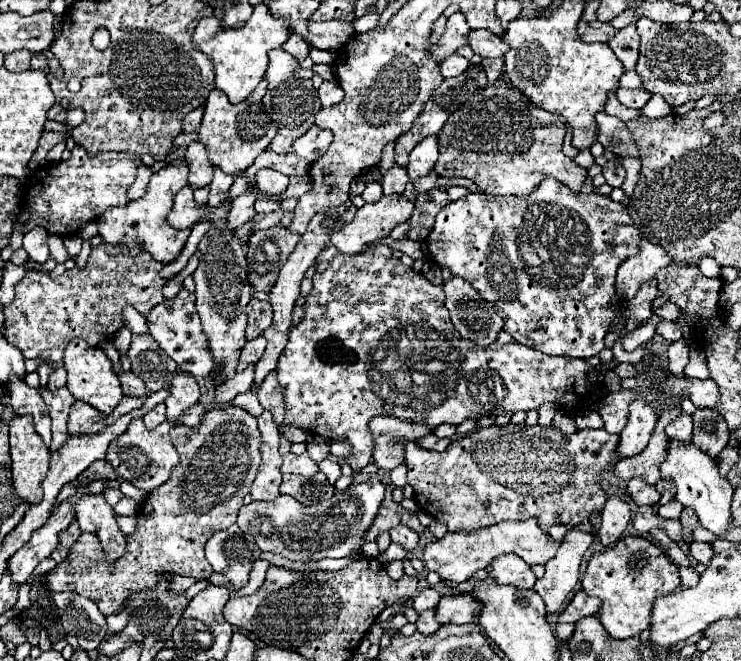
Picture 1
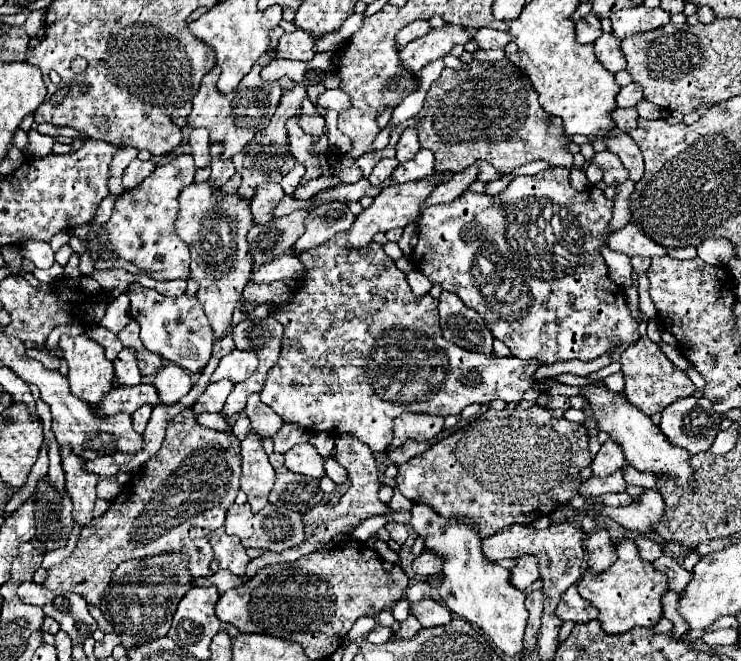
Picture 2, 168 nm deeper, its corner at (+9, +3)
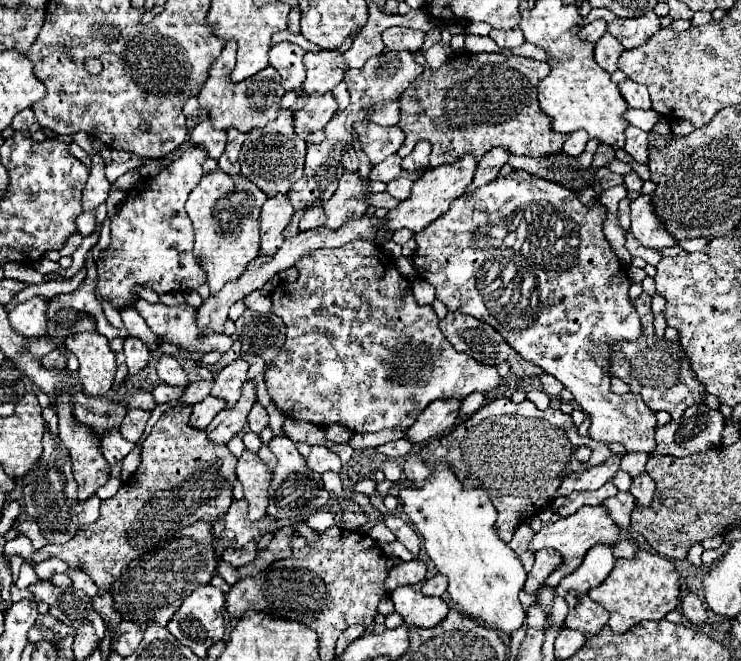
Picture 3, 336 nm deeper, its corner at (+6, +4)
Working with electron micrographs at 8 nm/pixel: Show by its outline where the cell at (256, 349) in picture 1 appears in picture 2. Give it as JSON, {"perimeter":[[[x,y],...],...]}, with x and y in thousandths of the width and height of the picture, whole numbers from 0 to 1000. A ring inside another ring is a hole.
{"perimeter":[[[317,528],[309,537],[304,537],[290,564],[285,567],[285,576],[296,576],[296,573],[312,573],[314,579],[325,579],[333,570],[339,570],[339,564],[347,558],[347,534],[339,528]]]}

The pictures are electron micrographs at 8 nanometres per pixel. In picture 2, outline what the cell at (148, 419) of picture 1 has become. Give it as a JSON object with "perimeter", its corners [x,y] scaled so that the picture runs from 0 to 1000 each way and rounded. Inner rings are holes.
{"perimeter":[[[193,613],[190,619],[185,619],[185,622],[177,628],[177,634],[179,634],[179,649],[182,649],[185,655],[193,655],[193,652],[196,652],[198,637],[201,637],[201,631],[204,631],[204,622],[206,622],[206,613]]]}

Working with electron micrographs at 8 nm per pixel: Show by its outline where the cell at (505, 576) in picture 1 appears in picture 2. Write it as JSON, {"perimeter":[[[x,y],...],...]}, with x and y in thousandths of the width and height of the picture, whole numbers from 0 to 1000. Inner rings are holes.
{"perimeter":[[[706,840],[695,846],[695,858],[690,861],[690,885],[709,894],[714,885],[719,885],[727,876],[725,864],[725,843]]]}

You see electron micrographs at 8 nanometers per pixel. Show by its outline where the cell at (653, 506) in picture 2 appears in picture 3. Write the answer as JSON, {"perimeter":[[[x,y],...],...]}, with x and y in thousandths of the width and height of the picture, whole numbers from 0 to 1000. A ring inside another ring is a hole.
{"perimeter":[[[872,714],[853,723],[850,747],[861,756],[861,766],[877,766],[880,753],[883,753],[883,741],[885,741],[885,732]]]}

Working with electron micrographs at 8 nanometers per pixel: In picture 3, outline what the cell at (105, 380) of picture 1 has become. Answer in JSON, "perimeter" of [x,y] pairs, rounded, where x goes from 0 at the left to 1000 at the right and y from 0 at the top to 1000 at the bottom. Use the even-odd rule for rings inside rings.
{"perimeter":[[[132,502],[94,505],[86,523],[108,545],[105,569],[113,581],[113,596],[140,599],[151,587],[157,566],[157,542],[146,511]]]}

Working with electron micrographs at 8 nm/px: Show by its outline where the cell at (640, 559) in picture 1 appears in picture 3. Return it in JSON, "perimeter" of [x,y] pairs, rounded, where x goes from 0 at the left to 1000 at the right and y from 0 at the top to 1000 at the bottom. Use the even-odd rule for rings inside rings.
{"perimeter":[[[864,832],[850,847],[831,847],[829,862],[821,868],[821,874],[807,890],[796,893],[794,902],[823,926],[821,947],[826,950],[826,956],[842,959],[866,938],[893,938],[901,926],[907,926],[915,917],[918,868],[912,865],[907,847]]]}

